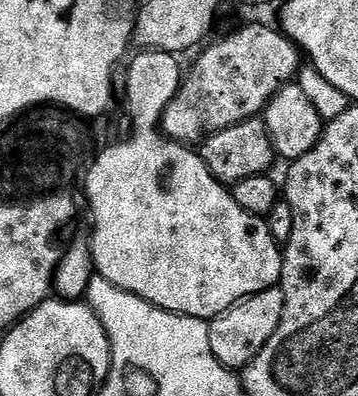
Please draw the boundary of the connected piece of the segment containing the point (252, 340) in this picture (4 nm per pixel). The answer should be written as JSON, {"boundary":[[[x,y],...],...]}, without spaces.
{"boundary":[[[282,288],[266,289],[257,295],[238,301],[231,309],[211,318],[209,322],[209,347],[213,347],[213,355],[226,369],[242,370],[273,339],[273,331],[281,323],[281,315],[285,311],[285,295]]]}

